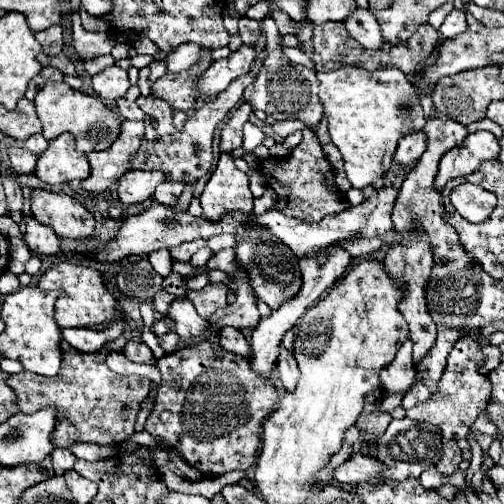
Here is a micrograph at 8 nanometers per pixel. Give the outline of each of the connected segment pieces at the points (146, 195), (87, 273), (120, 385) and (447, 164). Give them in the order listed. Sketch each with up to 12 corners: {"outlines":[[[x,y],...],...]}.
{"outlines":[[[128,171],[118,181],[126,205],[154,195],[162,171]],[[54,263],[38,283],[64,289],[60,327],[112,323],[118,299],[98,269]],[[62,341],[56,377],[8,377],[20,411],[56,407],[56,447],[122,443],[150,379]],[[490,131],[470,133],[440,159],[436,191],[498,159]]]}

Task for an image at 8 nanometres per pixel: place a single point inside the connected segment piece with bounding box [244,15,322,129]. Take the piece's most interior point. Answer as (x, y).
(293, 94)

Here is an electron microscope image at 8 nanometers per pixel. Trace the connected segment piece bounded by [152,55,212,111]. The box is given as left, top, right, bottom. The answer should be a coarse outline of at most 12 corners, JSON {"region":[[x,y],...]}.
{"region":[[204,55],[196,67],[162,75],[152,93],[174,111],[194,109],[190,77],[212,63]]}

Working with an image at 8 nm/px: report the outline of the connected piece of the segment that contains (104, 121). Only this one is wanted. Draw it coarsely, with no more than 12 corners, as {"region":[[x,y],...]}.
{"region":[[48,81],[36,95],[42,135],[104,151],[122,119],[100,97]]}

